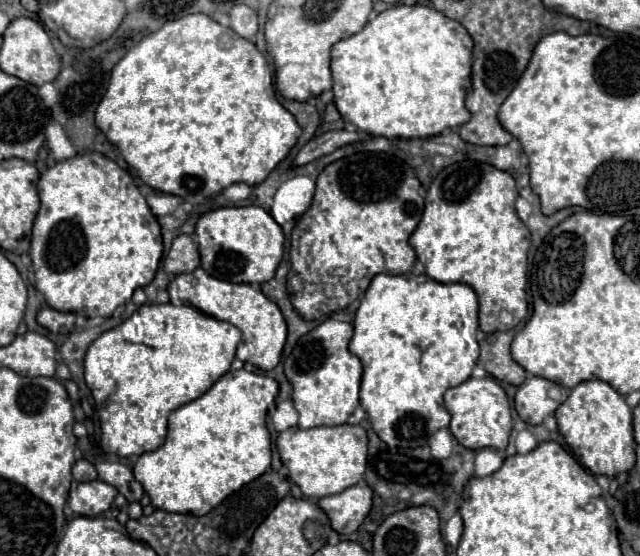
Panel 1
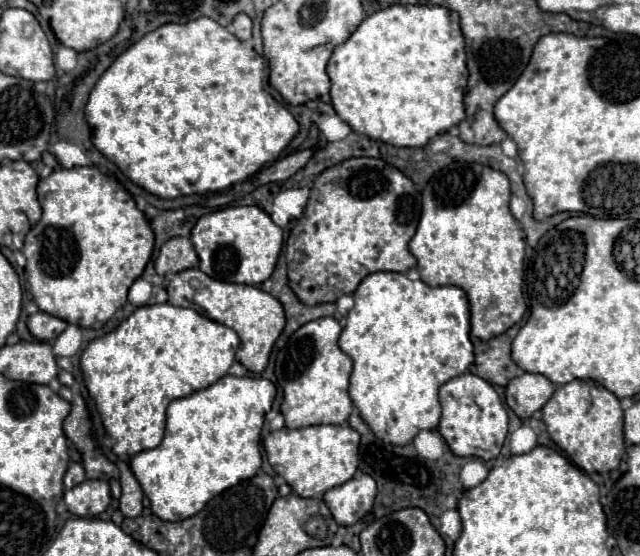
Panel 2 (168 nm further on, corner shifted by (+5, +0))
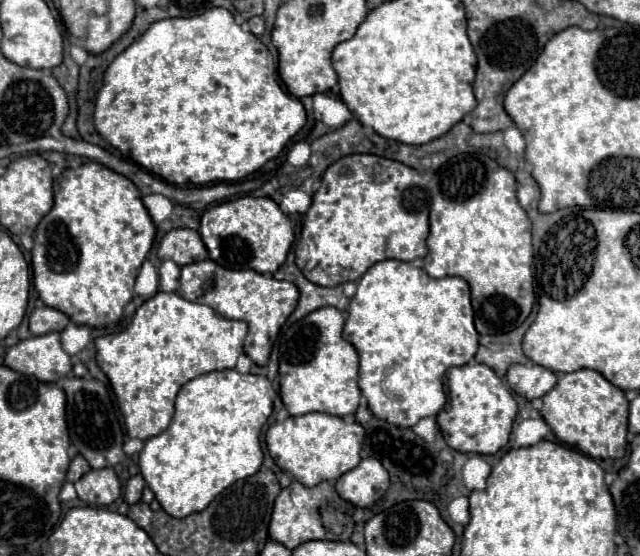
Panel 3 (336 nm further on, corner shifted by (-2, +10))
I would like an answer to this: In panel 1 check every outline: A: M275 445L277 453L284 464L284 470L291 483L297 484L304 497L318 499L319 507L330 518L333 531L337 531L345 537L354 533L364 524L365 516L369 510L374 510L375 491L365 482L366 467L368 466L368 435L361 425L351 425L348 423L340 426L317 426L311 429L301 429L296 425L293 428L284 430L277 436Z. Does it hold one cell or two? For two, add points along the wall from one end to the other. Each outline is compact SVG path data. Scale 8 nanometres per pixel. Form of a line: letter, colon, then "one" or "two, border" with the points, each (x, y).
A: two, border (364, 481), (361, 480), (337, 493), (325, 495), (318, 499)

